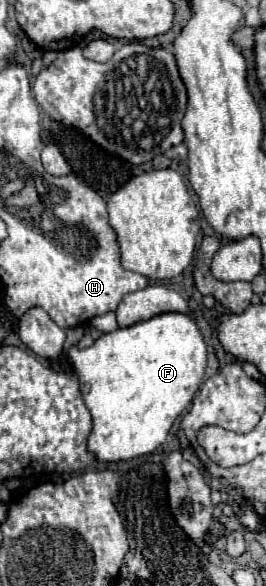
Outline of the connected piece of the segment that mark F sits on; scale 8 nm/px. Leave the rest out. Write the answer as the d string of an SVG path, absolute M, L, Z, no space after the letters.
M163 313L149 321L103 333L91 347L71 347L67 355L79 373L83 401L93 417L93 429L87 437L87 451L101 463L129 461L155 451L167 439L175 419L193 401L207 365L207 345L203 335L193 317L183 313Z

